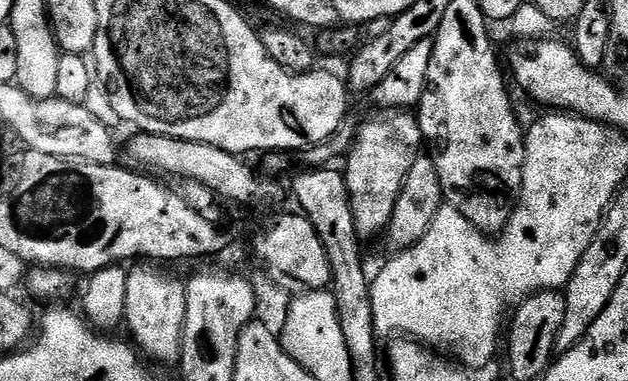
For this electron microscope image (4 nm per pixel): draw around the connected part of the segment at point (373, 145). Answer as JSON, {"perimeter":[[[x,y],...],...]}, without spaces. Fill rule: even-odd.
{"perimeter":[[[383,109],[363,127],[347,155],[347,188],[353,209],[353,221],[360,236],[382,236],[393,217],[397,193],[405,185],[409,168],[425,151],[425,140],[418,118],[407,109]]]}

